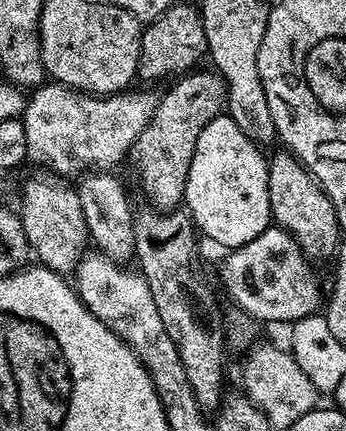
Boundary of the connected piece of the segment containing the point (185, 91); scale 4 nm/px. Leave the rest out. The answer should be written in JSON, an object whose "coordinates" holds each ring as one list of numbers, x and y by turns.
{"coordinates":[[194,69,178,78,173,87,164,96,158,98,157,108,151,121,139,133,133,145,131,159,137,162,137,179,141,182,141,191,150,199,154,208,162,211,171,211,182,206,185,198,185,182,187,173,191,169,191,157,195,157,195,141,199,141,199,133,207,129,207,125,216,115,222,114,226,106,226,84,224,77,213,69,201,71]]}

